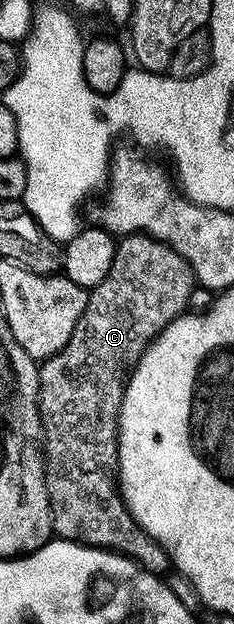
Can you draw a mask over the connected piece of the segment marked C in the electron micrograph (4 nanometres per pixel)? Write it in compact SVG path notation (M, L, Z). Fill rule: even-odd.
M128 234L119 237L116 243L114 266L109 269L107 278L87 293L86 307L68 340L68 344L64 344L64 348L60 352L56 352L52 357L45 359L38 368L38 411L42 414L42 437L46 459L46 487L48 488L48 500L50 501L50 519L52 520L52 531L61 541L78 542L81 546L95 546L101 550L113 550L115 554L122 554L126 558L131 558L136 565L144 568L149 574L162 576L165 575L165 570L169 571L171 569L168 552L156 540L152 540L152 536L148 536L148 532L144 532L144 528L140 528L140 524L131 516L126 501L122 499L118 477L118 417L124 400L128 372L138 365L142 354L150 347L150 343L158 337L162 329L173 318L178 318L181 314L187 313L189 294L196 287L196 279L194 270L188 264L188 260L184 260L184 256L180 256L180 252L173 250L167 242L161 242L158 238L151 238L149 234Z

